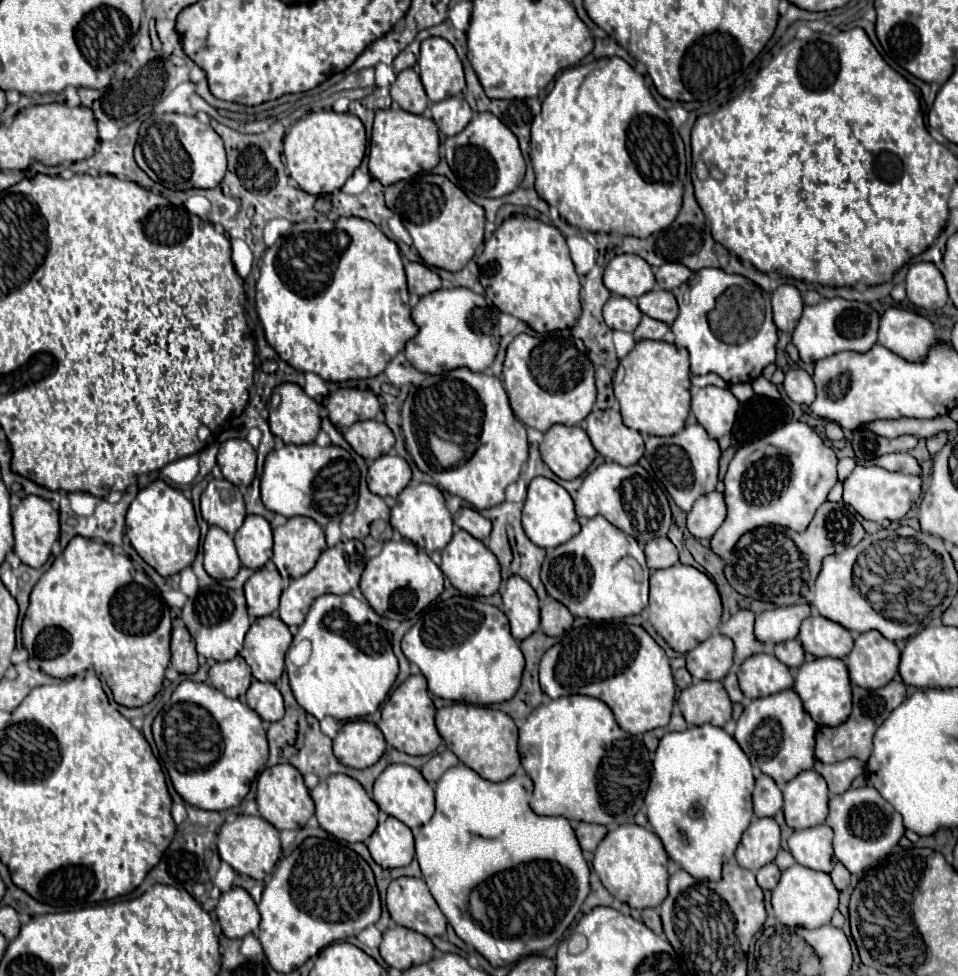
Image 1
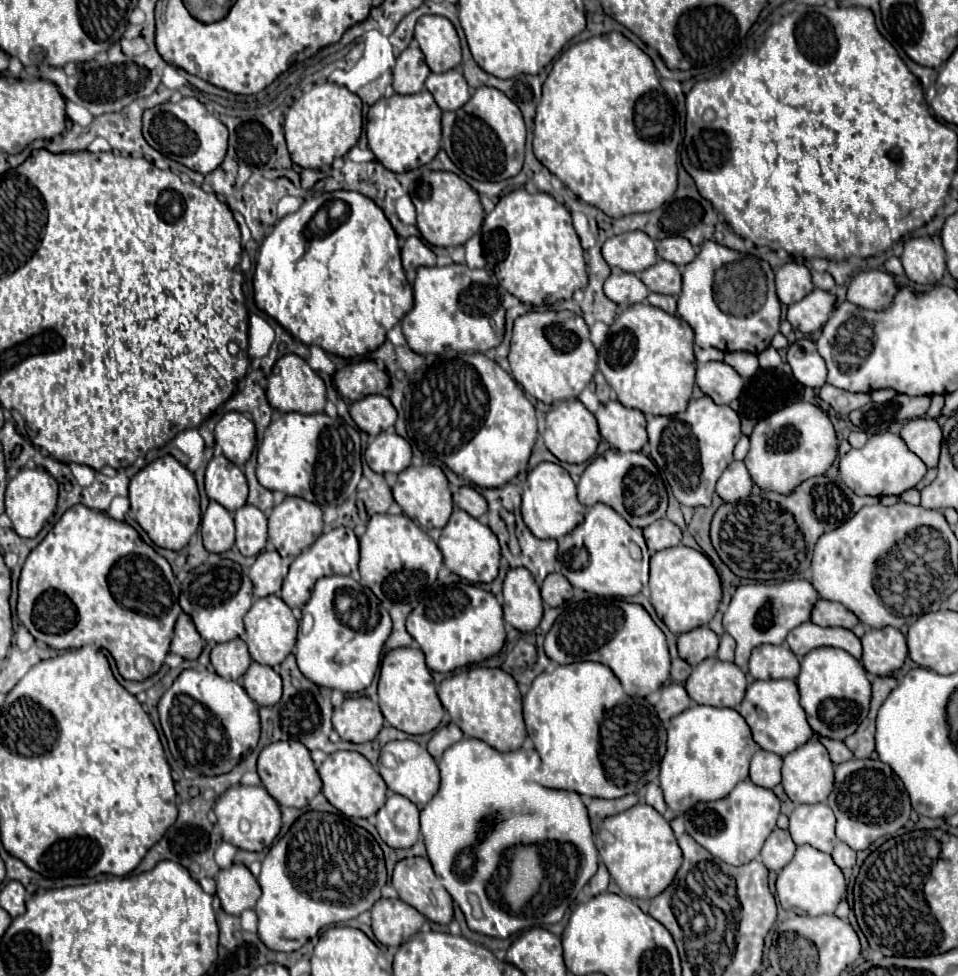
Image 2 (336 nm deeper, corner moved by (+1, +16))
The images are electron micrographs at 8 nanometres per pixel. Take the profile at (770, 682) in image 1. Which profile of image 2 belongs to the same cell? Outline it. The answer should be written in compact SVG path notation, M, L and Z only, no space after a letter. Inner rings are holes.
M762 644L754 648L750 656L750 674L756 680L770 680L770 678L794 680L798 672L800 672L800 662L794 656L794 652L786 646Z

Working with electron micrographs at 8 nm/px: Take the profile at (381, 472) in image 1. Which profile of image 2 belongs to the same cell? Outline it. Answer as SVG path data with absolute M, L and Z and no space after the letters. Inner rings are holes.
M386 430L386 432L380 432L368 444L364 458L368 466L378 474L386 474L386 472L398 474L410 466L412 448L402 436L398 436L392 430Z

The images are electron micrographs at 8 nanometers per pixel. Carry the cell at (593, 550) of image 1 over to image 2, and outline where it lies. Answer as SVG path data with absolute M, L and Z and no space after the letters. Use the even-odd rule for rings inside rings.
M596 504L586 514L584 522L564 538L564 548L578 548L586 550L588 566L582 570L570 570L564 572L564 576L570 580L572 586L598 594L598 596L634 596L642 589L642 606L650 614L657 626L665 633L669 643L669 652L672 658L678 657L676 646L677 637L680 634L670 632L670 628L659 619L649 599L649 562L651 555L648 551L643 530L631 527L618 512L614 512L606 504ZM674 637L674 641L669 639Z

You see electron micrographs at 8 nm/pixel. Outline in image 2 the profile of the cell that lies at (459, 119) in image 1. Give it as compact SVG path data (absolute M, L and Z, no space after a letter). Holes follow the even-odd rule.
M448 70L442 74L430 74L426 78L426 88L434 96L442 110L458 110L470 98L468 84L458 70Z

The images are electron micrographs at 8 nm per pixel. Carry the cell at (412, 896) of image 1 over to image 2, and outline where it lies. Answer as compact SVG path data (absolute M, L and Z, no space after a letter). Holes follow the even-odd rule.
M404 858L396 864L392 884L398 896L438 924L448 924L454 918L452 898L440 886L428 858Z

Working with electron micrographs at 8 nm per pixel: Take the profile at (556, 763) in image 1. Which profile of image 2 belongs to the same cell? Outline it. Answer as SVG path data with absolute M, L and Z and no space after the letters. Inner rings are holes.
M574 662L536 676L524 696L524 722L542 758L538 782L546 788L620 798L658 778L666 752L660 718L646 698L628 696L614 672L600 662Z

